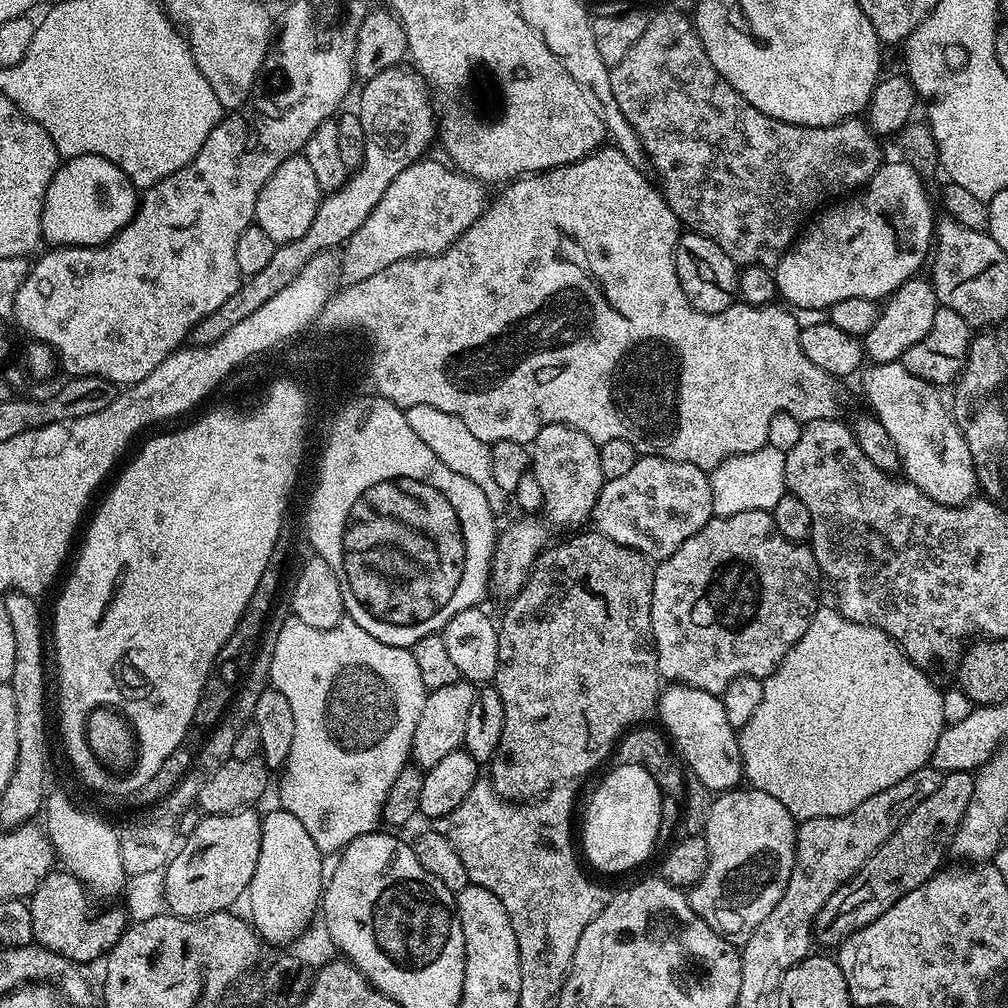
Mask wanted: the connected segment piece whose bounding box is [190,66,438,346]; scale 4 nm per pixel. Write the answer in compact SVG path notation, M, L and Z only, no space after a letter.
M397 66L382 70L382 74L374 74L374 78L363 81L362 87L358 115L366 146L360 167L349 175L338 191L327 193L321 199L318 214L314 214L314 222L310 222L310 230L306 230L302 238L289 244L278 244L266 270L258 270L258 274L247 277L230 302L198 322L190 337L193 345L218 342L218 338L222 338L230 326L238 326L242 318L250 318L250 314L270 302L278 290L286 290L286 286L290 286L290 282L294 282L294 278L306 270L306 262L310 262L310 258L314 258L318 252L336 250L347 244L354 230L366 222L378 198L386 194L386 186L390 186L390 182L394 182L394 178L398 178L406 166L421 159L432 140L434 144L438 136L438 116L432 113L432 104L428 101L430 89L411 67Z

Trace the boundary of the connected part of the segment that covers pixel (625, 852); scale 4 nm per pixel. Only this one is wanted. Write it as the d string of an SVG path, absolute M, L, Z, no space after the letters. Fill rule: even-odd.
M617 763L615 767L593 790L584 812L583 859L607 874L631 872L641 867L639 864L657 847L662 818L662 793L658 782L654 782L642 766Z

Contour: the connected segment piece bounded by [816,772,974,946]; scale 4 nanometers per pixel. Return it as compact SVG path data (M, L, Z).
M945 772L938 790L926 802L918 802L886 843L842 887L830 894L826 906L816 915L819 943L821 940L824 944L839 945L850 933L862 930L874 918L882 918L898 898L910 894L910 890L941 871L940 863L944 855L949 855L954 834L966 814L966 806L970 806L970 794L974 794L972 772Z

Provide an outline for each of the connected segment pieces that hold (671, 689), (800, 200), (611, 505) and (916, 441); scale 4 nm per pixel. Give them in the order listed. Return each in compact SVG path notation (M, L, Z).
M669 683L658 697L659 716L664 723L663 731L674 741L679 759L691 775L698 777L708 787L709 792L731 792L744 780L738 732L730 726L724 701L719 695L698 690L689 684Z
M660 12L649 19L642 38L630 46L630 54L611 65L610 86L614 86L618 110L626 114L626 122L642 138L649 165L656 167L660 175L658 184L670 210L674 210L685 229L718 242L738 266L753 264L775 269L819 204L827 205L863 189L882 163L881 141L863 119L815 128L770 118L750 106L714 70L714 62L710 62L693 21L680 12Z
M641 455L634 467L619 478L605 480L590 517L595 531L659 562L686 538L698 534L713 518L712 491L705 469L661 456Z
M899 362L872 364L863 369L863 376L864 396L873 408L869 409L894 438L906 479L918 486L922 494L934 498L934 502L942 502L942 506L958 508L973 499L978 492L974 458L949 405L940 397L941 389L918 378L918 374L910 374Z

